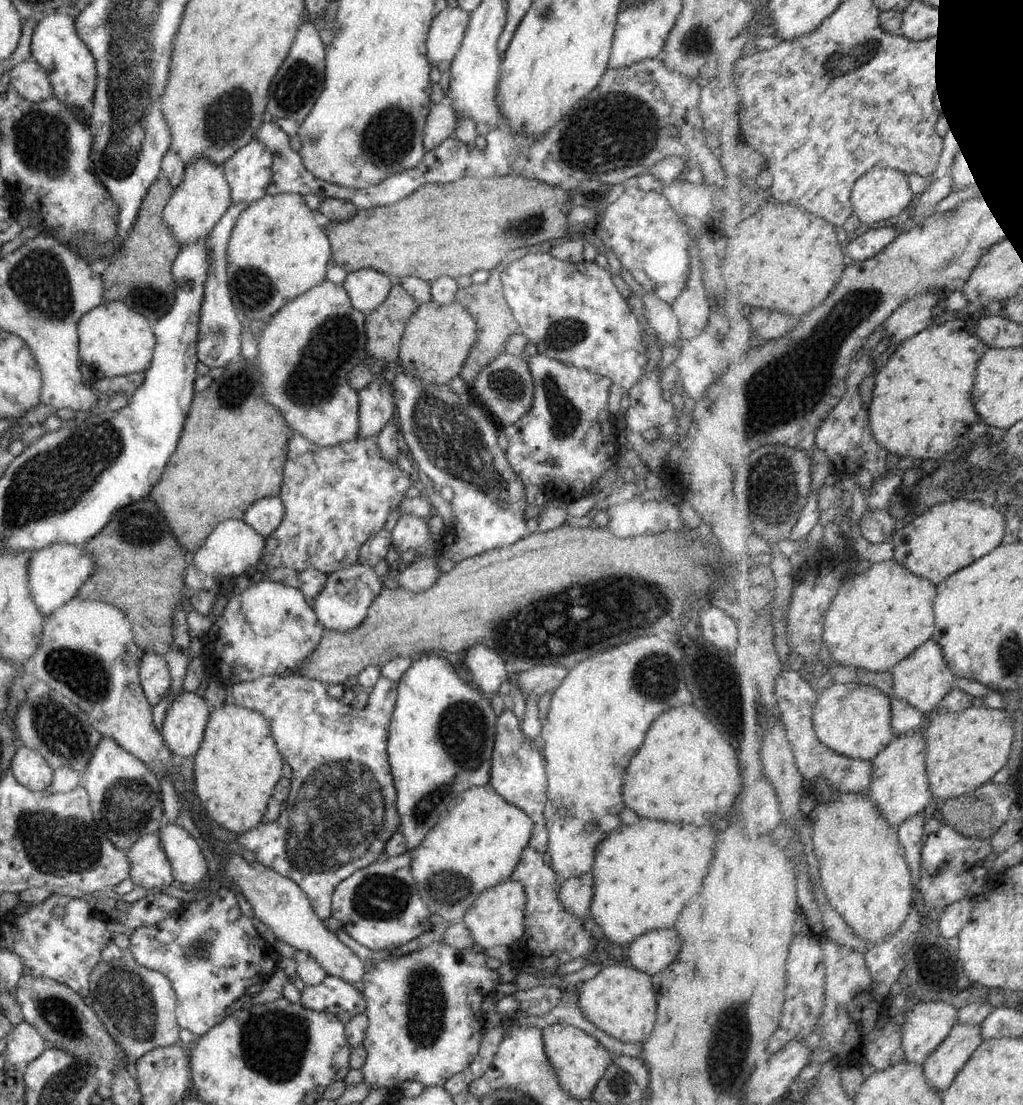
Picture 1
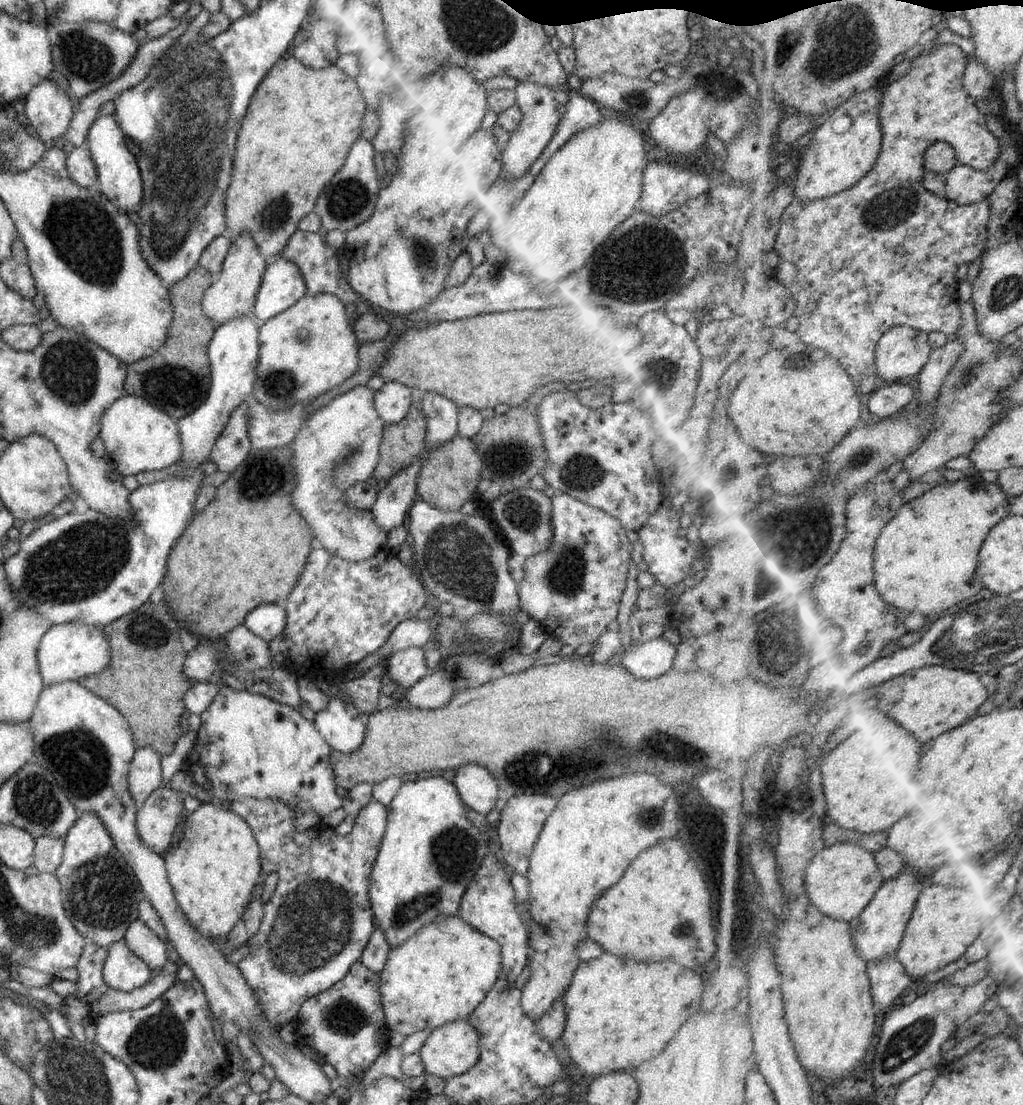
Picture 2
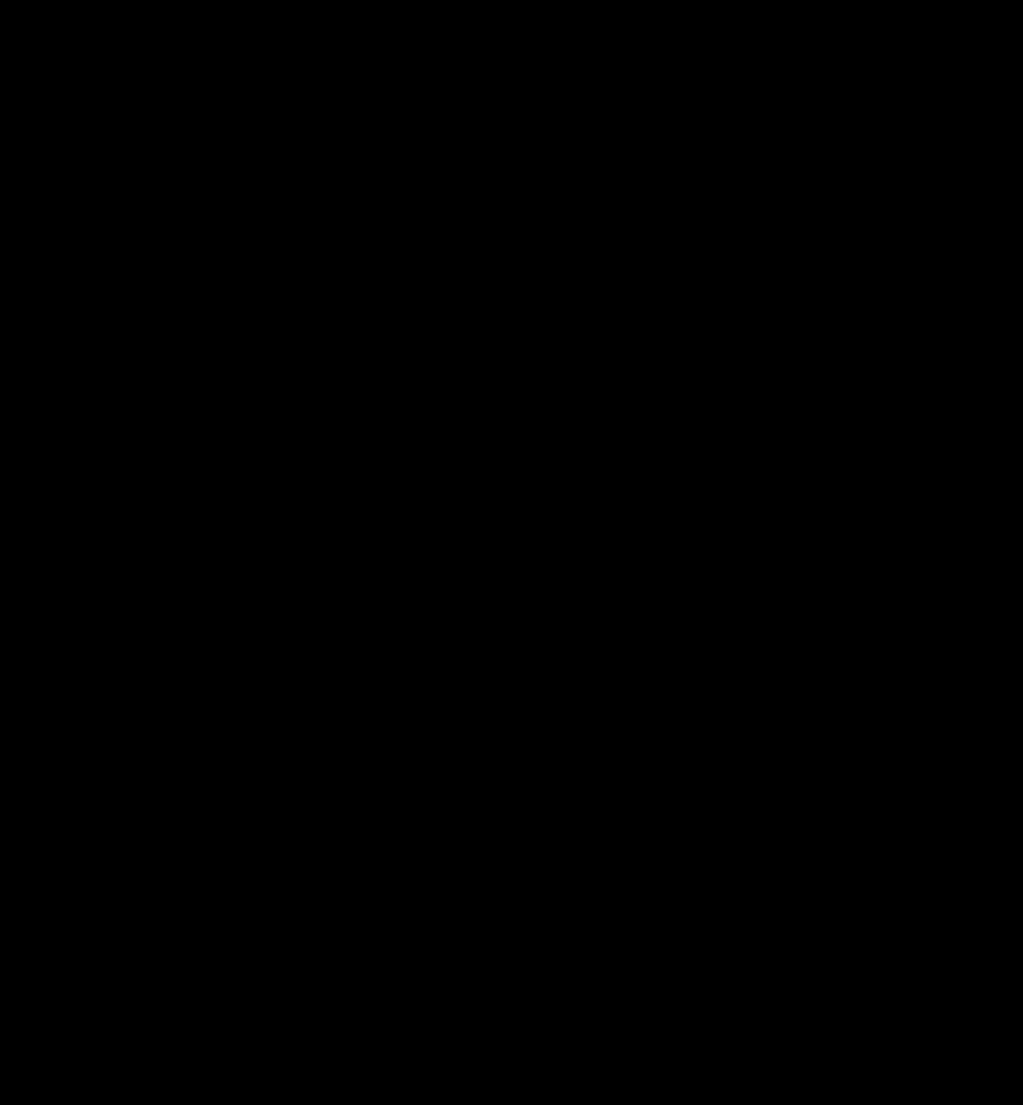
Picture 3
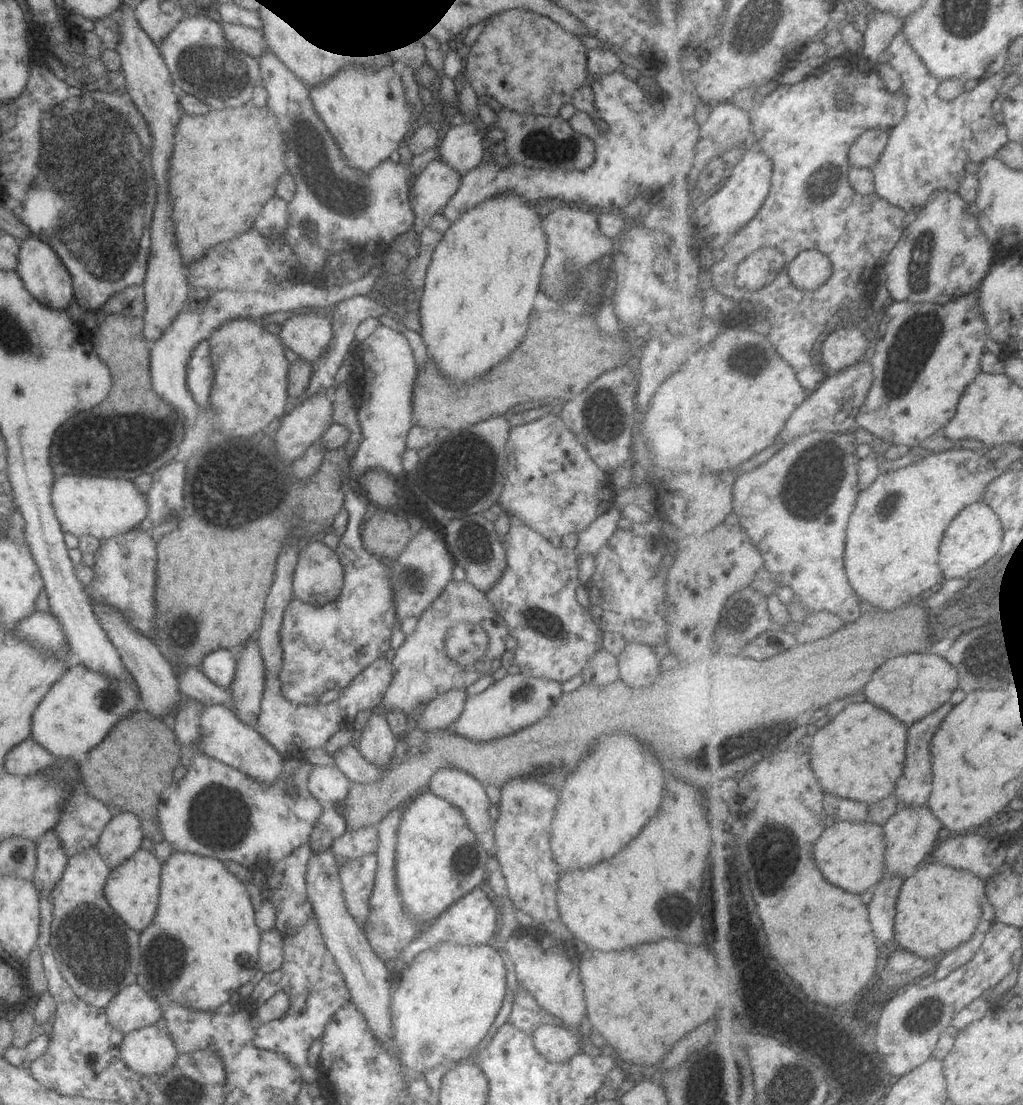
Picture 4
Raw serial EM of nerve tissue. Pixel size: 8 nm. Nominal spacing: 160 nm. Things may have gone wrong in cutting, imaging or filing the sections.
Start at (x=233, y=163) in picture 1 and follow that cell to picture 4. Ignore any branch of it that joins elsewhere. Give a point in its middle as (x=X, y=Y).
(x=198, y=369)

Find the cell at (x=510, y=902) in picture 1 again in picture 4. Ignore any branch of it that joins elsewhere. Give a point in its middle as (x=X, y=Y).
(x=462, y=1092)

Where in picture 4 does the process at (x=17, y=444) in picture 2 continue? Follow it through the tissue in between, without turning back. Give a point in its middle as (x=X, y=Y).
(x=1, y=581)

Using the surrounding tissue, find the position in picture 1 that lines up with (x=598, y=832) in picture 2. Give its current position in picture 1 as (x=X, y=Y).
(x=614, y=692)

